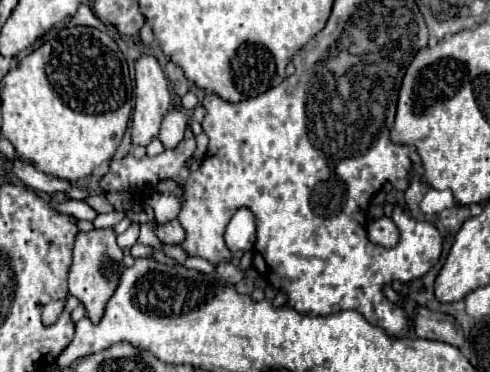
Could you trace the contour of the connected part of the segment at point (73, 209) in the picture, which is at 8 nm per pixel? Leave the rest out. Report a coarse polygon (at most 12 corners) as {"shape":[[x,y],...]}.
{"shape":[[68,200],[54,207],[79,220],[93,221],[97,212],[88,204]]}

